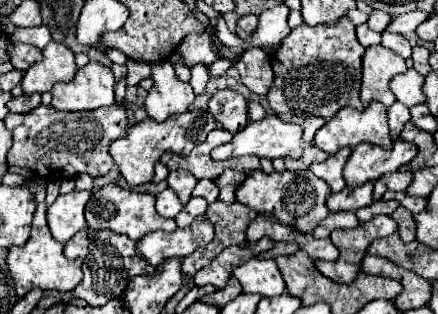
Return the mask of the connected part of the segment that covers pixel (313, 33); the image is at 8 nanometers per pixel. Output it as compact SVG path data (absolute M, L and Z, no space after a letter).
M346 16L336 26L308 26L302 22L270 54L274 82L266 94L268 106L278 116L322 116L326 120L344 106L362 110L362 54L364 46L356 40L354 24Z

